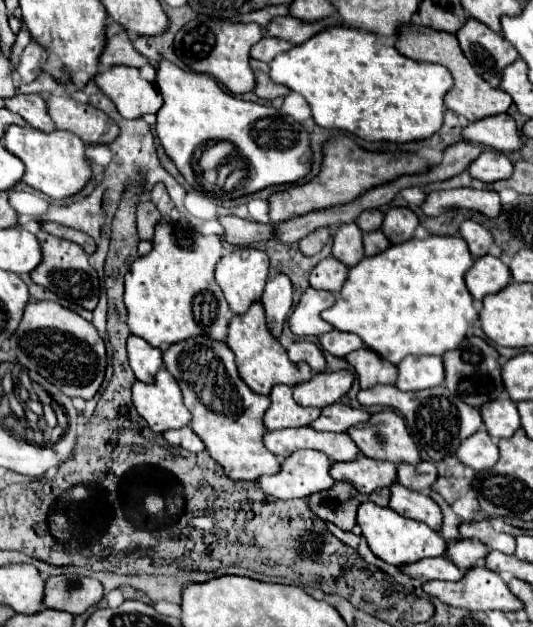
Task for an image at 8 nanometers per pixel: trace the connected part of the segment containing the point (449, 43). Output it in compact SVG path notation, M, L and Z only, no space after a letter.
M404 24L396 36L396 50L412 60L424 60L424 62L436 62L442 64L450 70L452 78L454 78L454 86L452 90L446 92L444 96L444 104L448 110L462 114L464 118L472 120L480 120L484 116L494 116L500 112L506 112L508 106L512 104L512 98L508 98L508 94L500 88L492 88L484 78L480 78L476 74L476 70L472 68L472 64L468 62L468 58L462 54L460 46L458 46L458 38L450 32L442 32L442 30L430 30L430 28L418 28L414 24Z

